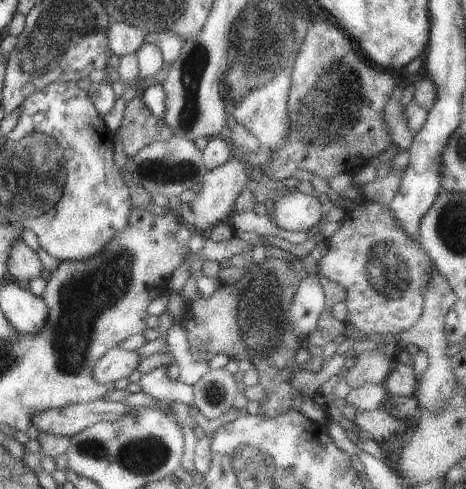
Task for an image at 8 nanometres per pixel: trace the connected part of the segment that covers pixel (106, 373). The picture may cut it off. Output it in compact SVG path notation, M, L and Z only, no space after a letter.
M112 348L96 362L92 374L100 384L114 383L132 374L140 366L142 359L143 357L136 351Z

